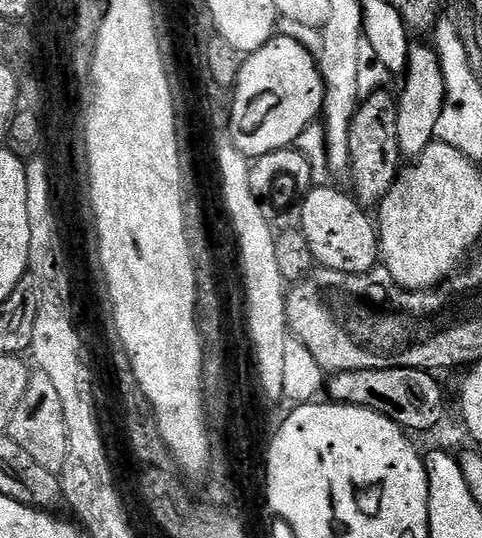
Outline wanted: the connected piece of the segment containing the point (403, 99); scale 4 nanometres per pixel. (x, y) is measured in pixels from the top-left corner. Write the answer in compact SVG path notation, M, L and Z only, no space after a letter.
M413 45L409 52L408 69L402 75L404 91L398 94L398 144L405 159L414 160L436 137L438 116L442 116L446 84L440 58L431 45Z

